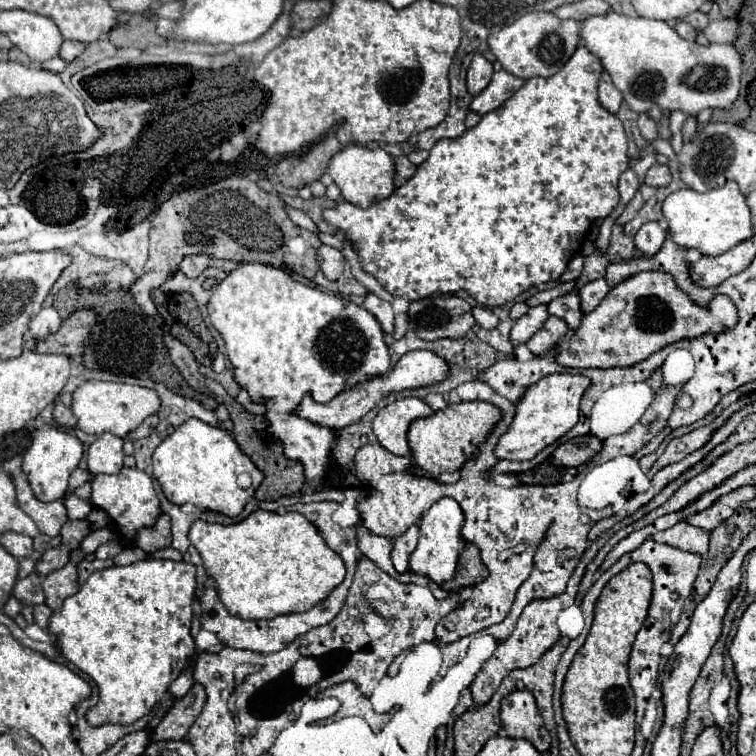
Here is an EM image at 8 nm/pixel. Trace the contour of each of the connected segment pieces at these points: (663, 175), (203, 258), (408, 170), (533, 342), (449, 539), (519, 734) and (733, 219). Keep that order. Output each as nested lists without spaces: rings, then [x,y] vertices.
[[[666,165],[650,167],[650,171],[646,173],[644,183],[650,185],[650,187],[664,187],[664,185],[668,185],[670,183],[670,169]]]
[[[188,255],[180,263],[180,271],[188,277],[198,277],[206,267],[210,267],[210,257],[208,255]]]
[[[400,155],[400,157],[396,157],[396,173],[398,173],[402,179],[410,179],[410,177],[416,173],[416,165],[410,163],[406,155]]]
[[[550,317],[544,327],[532,335],[532,339],[526,343],[526,347],[534,353],[534,355],[544,355],[546,351],[550,351],[564,335],[568,333],[568,325],[562,319]]]
[[[444,497],[438,503],[434,503],[430,511],[420,517],[420,539],[418,539],[416,551],[410,555],[410,571],[416,575],[424,575],[438,585],[450,581],[458,565],[460,543],[462,543],[462,537],[460,537],[462,523],[464,523],[464,515],[460,505],[454,499]]]
[[[514,691],[502,699],[502,727],[512,739],[528,739],[540,753],[550,747],[550,733],[530,691]]]
[[[728,181],[724,187],[706,193],[696,193],[692,189],[674,191],[664,201],[662,213],[674,243],[684,249],[698,249],[702,255],[722,255],[754,235],[752,211],[736,181]]]

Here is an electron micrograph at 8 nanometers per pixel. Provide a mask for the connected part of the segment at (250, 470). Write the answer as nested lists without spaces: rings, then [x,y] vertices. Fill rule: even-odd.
[[[188,419],[172,435],[168,435],[156,447],[152,467],[154,477],[158,479],[170,503],[192,503],[200,509],[222,513],[226,517],[238,517],[264,479],[256,465],[240,451],[230,433],[222,431],[220,427],[212,427],[200,419]],[[242,473],[248,473],[252,477],[252,485],[248,489],[242,489],[238,485],[238,475]]]

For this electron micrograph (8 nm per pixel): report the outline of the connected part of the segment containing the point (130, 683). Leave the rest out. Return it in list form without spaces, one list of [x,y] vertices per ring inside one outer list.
[[[144,559],[126,567],[94,571],[80,591],[68,597],[62,609],[50,617],[48,629],[58,637],[62,655],[90,675],[98,685],[100,703],[88,711],[88,723],[136,723],[160,703],[172,681],[192,665],[196,657],[196,643],[190,635],[190,627],[196,585],[196,567],[192,563]]]

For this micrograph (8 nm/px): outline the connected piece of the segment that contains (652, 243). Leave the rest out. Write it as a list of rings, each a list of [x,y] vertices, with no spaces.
[[[650,221],[650,223],[644,223],[640,227],[640,231],[634,235],[634,245],[644,255],[652,257],[652,255],[656,255],[660,251],[664,239],[666,239],[664,227],[660,223],[656,223],[656,221]]]

